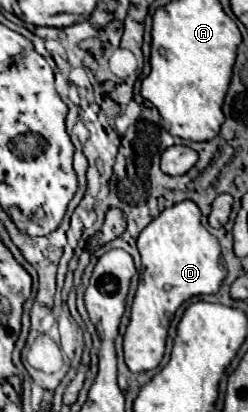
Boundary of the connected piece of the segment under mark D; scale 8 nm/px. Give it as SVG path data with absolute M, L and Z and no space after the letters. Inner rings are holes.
M192 201L164 209L138 237L142 257L140 283L132 303L130 323L124 335L124 359L132 373L160 365L166 351L166 337L176 309L196 295L218 293L226 269L222 265L220 243L200 223L200 209Z

